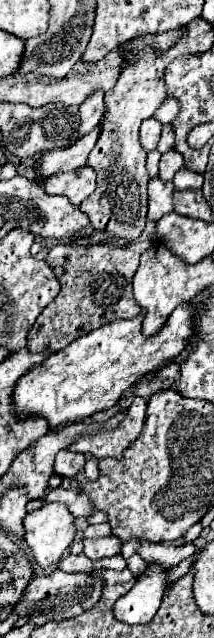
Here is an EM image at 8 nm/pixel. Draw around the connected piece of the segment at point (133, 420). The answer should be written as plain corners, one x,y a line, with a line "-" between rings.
134,398
132,406
128,408
126,418
112,430
102,432
100,436
92,436
92,440
78,440
68,448
70,452
82,452
92,458
122,458
124,450
136,440
142,430
146,418
146,400

